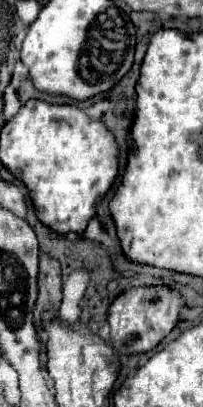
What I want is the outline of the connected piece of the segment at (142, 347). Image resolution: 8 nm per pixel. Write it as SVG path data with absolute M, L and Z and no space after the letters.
M164 284L138 286L120 294L108 310L110 342L114 350L120 354L138 354L138 352L152 350L164 336L172 332L172 328L180 318L182 308L184 308L182 294Z

